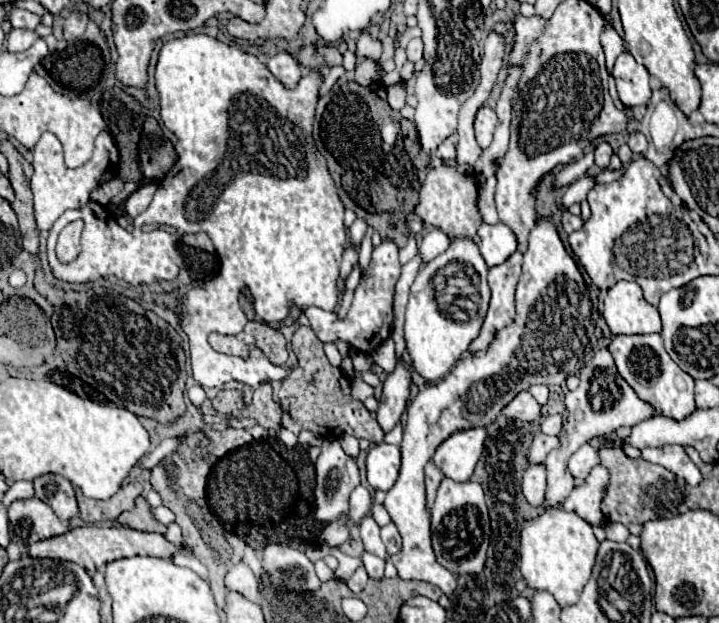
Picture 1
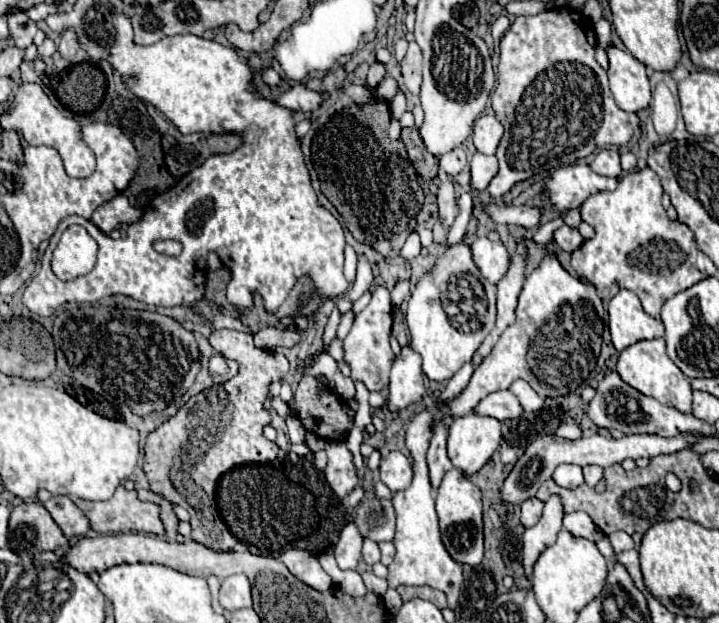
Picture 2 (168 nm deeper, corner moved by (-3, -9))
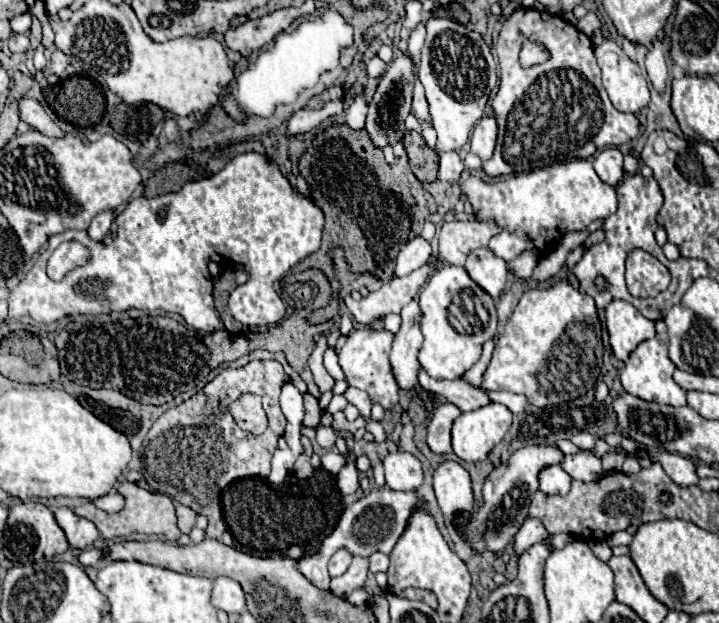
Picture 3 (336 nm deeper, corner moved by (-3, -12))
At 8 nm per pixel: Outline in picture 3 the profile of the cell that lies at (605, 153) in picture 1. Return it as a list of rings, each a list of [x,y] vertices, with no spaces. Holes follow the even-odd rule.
[[[608,148],[608,150],[598,152],[594,156],[594,170],[602,182],[610,186],[618,186],[618,182],[624,178],[622,152],[618,148]]]

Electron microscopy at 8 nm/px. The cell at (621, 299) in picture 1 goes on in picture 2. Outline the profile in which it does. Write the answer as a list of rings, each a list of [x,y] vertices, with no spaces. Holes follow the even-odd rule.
[[[620,289],[618,295],[608,303],[608,313],[610,313],[610,333],[612,333],[612,343],[618,351],[624,347],[630,347],[642,339],[660,339],[664,337],[664,325],[662,321],[650,317],[644,309],[640,299],[636,297],[634,291],[630,289]]]

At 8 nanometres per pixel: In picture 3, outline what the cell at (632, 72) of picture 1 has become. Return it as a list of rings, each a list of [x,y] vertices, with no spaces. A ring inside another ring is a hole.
[[[604,40],[596,46],[596,60],[602,70],[602,86],[616,110],[636,114],[648,106],[648,82],[642,76],[640,66],[632,62],[616,42]]]

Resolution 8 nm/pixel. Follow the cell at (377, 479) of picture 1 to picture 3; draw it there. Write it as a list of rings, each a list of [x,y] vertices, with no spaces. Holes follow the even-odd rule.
[[[392,452],[384,458],[386,484],[392,490],[416,490],[424,482],[422,464],[410,452]]]

